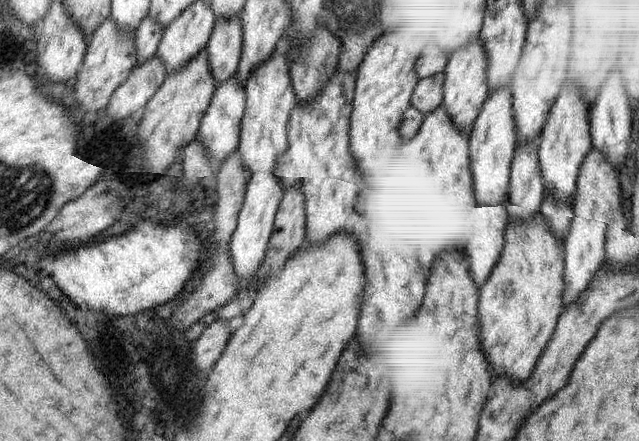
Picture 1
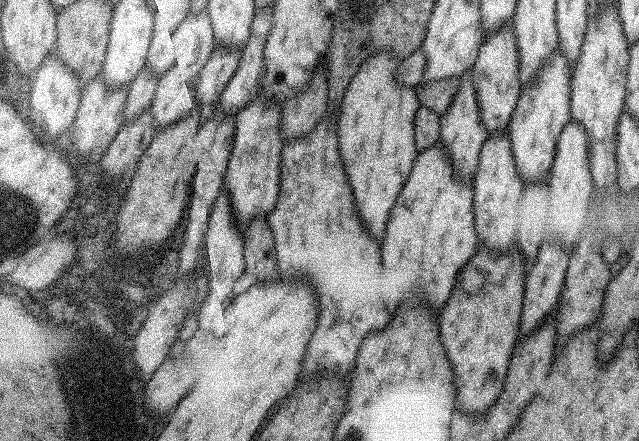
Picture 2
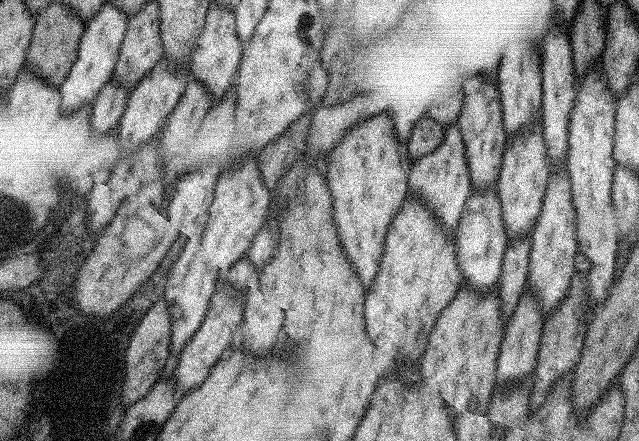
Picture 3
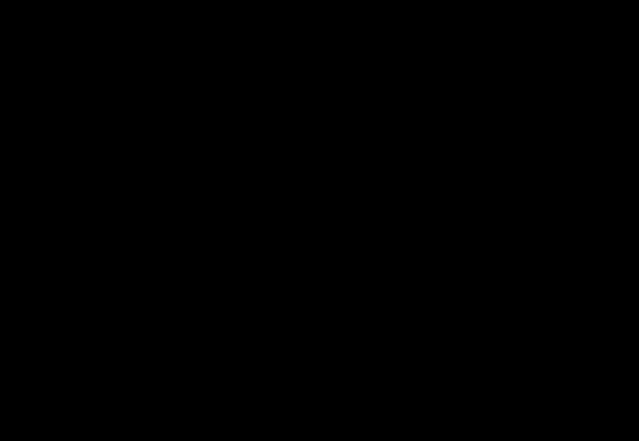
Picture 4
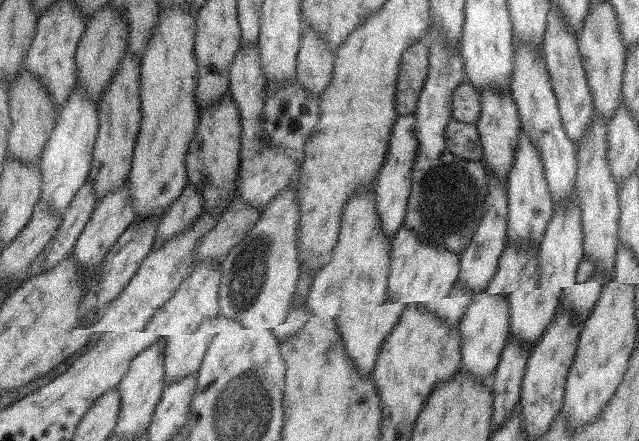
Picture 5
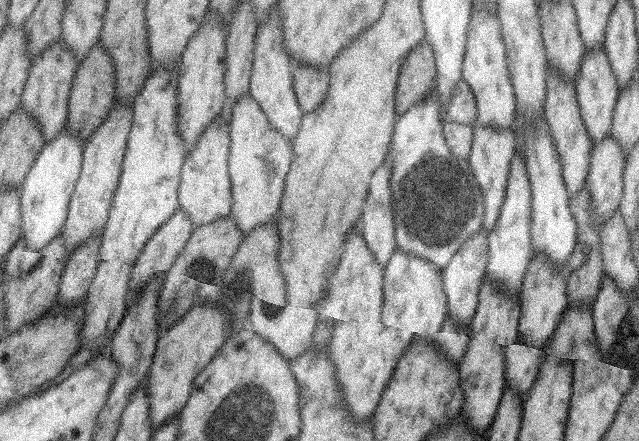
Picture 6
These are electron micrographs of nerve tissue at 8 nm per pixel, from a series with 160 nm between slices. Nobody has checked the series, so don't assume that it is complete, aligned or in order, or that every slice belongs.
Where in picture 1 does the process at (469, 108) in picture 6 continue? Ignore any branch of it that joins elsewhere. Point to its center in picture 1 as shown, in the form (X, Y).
(428, 96)

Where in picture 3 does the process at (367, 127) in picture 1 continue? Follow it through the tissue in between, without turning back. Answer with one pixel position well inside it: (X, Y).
(369, 172)

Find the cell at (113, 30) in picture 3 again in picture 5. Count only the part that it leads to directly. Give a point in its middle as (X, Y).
(67, 165)

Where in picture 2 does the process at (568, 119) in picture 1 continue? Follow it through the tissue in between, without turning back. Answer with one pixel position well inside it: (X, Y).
(571, 185)

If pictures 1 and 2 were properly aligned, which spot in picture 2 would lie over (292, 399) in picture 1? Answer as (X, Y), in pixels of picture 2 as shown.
(274, 382)

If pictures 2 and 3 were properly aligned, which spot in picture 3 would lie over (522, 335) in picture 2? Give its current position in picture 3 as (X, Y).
(514, 342)

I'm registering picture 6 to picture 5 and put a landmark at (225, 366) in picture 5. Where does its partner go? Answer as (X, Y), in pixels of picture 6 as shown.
(232, 366)

